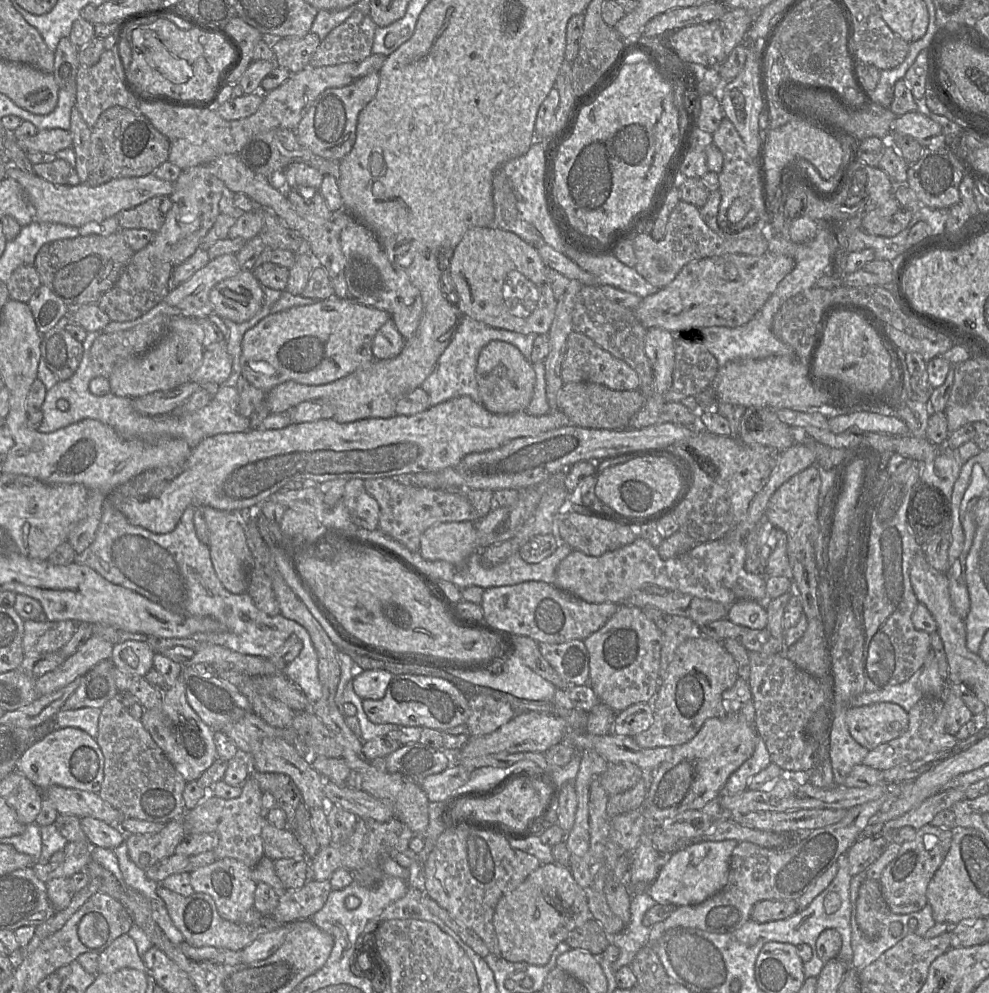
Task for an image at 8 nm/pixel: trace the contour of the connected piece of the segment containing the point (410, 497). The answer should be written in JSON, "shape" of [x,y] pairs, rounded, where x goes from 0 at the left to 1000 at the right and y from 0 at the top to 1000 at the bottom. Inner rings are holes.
{"shape":[[[388,480],[388,481],[380,481],[380,482],[370,482],[368,483],[368,490],[371,493],[371,495],[376,498],[382,506],[384,510],[384,520],[383,520],[383,531],[382,533],[385,534],[386,536],[392,538],[396,542],[400,543],[407,549],[410,549],[415,555],[417,556],[425,556],[425,541],[428,538],[428,536],[433,533],[434,531],[448,527],[448,526],[467,526],[467,525],[476,525],[480,526],[486,522],[482,522],[482,517],[474,507],[474,505],[469,502],[466,498],[459,497],[459,496],[454,496],[450,494],[449,492],[435,492],[432,490],[423,490],[423,489],[417,489],[414,487],[407,487],[405,486],[402,482],[397,481],[397,480]]]}

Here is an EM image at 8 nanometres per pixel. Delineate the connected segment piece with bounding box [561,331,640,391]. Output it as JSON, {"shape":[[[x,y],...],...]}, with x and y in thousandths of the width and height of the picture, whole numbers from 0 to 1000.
{"shape":[[[577,334],[573,341],[572,356],[568,366],[569,387],[578,385],[597,385],[611,388],[623,394],[646,392],[647,382],[644,375],[632,364],[604,347],[598,340],[585,334]]]}

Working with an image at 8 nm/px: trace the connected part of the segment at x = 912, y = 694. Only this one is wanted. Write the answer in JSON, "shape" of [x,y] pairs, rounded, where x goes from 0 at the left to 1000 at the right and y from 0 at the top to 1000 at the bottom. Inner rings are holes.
{"shape":[[[933,671],[917,686],[911,689],[900,691],[886,697],[874,696],[859,705],[858,712],[899,707],[907,709],[916,717],[919,717],[933,703],[933,698],[928,693],[928,685],[932,677]]]}

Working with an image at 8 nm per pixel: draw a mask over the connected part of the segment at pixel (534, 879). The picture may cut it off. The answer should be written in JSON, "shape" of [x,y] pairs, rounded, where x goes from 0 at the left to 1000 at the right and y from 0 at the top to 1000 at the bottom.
{"shape":[[[564,869],[547,871],[522,895],[504,908],[498,931],[507,963],[515,969],[553,972],[559,958],[574,941],[599,925],[590,897],[575,874]]]}

